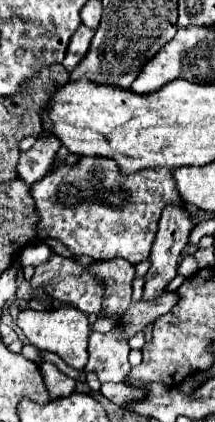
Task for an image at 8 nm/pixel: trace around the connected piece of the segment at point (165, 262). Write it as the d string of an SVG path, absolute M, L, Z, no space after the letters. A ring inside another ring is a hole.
M165 207L163 215L159 219L159 231L157 231L157 237L155 237L155 243L153 243L153 249L151 249L151 255L149 255L151 267L145 275L145 287L143 287L141 301L151 303L151 301L159 299L165 293L167 283L177 275L179 255L183 253L183 249L187 245L187 237L189 237L193 227L195 227L195 221L191 219L191 215L185 207L183 207L183 211L179 211L179 207Z

